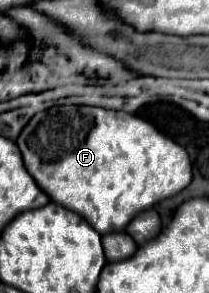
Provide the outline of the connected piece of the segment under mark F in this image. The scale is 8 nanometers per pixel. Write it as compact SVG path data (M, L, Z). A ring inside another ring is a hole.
M56 105L36 113L16 145L26 171L50 201L82 215L100 235L124 231L138 211L176 195L192 181L186 149L126 111Z

